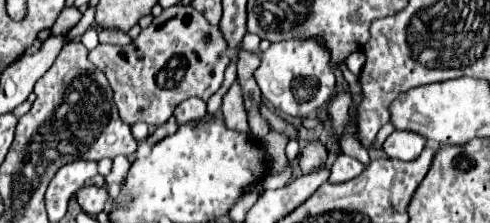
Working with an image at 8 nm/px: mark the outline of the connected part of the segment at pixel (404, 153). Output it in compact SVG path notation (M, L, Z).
M392 132L384 142L384 152L388 158L410 162L420 156L424 146L426 140L422 140L422 136L414 136L412 132Z

